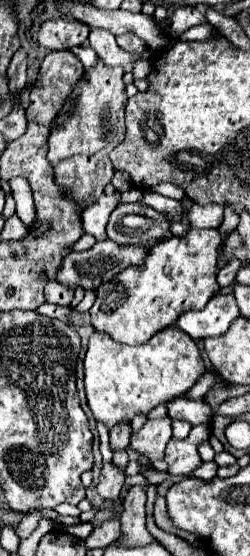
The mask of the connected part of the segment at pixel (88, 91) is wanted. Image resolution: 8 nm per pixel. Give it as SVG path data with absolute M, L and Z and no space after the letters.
M98 62L96 68L86 70L72 96L64 102L64 110L68 110L68 106L76 100L74 116L58 130L52 130L48 138L48 162L54 168L56 186L60 186L64 196L76 200L80 210L92 206L104 194L104 186L110 184L114 176L108 154L122 142L126 132L124 106L128 98L124 92L122 74L122 68L108 68L102 62Z

